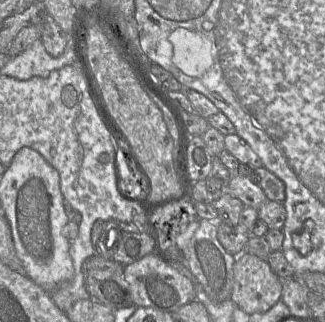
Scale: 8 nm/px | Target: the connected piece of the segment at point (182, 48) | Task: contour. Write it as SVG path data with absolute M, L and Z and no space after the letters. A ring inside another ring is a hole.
M184 29L184 34L173 32L170 40L173 45L173 64L188 76L203 76L219 58L218 35L215 39Z

